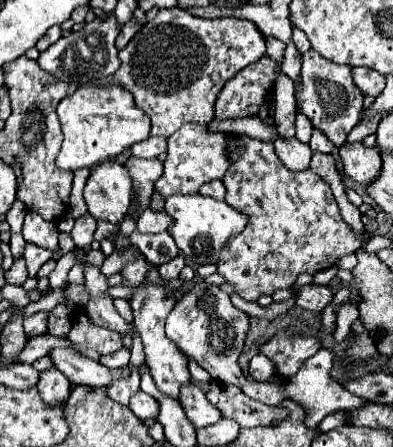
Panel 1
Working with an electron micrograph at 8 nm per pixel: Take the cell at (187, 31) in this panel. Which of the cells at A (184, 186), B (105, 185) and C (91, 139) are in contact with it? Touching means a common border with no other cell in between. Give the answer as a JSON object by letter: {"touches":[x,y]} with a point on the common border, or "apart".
{"A":{"touches":[187,124]},"B":"apart","C":{"touches":[135,104]}}

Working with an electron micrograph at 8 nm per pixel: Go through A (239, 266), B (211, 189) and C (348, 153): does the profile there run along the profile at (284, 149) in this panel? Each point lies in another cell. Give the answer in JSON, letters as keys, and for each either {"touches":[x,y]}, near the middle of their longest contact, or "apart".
{"A":{"touches":[285,165]},"B":"apart","C":"apart"}

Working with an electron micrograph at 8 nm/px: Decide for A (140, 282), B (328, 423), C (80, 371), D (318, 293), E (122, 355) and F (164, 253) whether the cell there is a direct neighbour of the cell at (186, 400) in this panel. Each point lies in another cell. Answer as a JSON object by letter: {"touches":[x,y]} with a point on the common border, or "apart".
{"A":{"touches":[180,387]},"B":"apart","C":"apart","D":"apart","E":"apart","F":"apart"}

